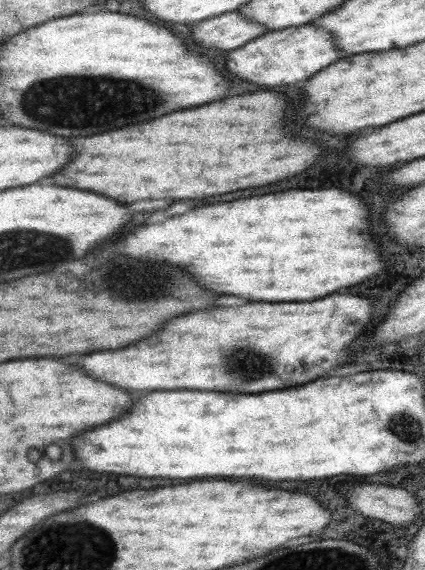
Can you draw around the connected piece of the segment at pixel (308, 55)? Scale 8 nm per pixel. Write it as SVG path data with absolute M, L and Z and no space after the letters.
M312 24L287 28L280 31L267 31L260 37L254 37L236 49L228 51L225 55L226 67L232 71L232 75L246 79L254 85L288 85L306 81L330 63L334 63L343 57L344 53L336 50L330 32L317 29Z

